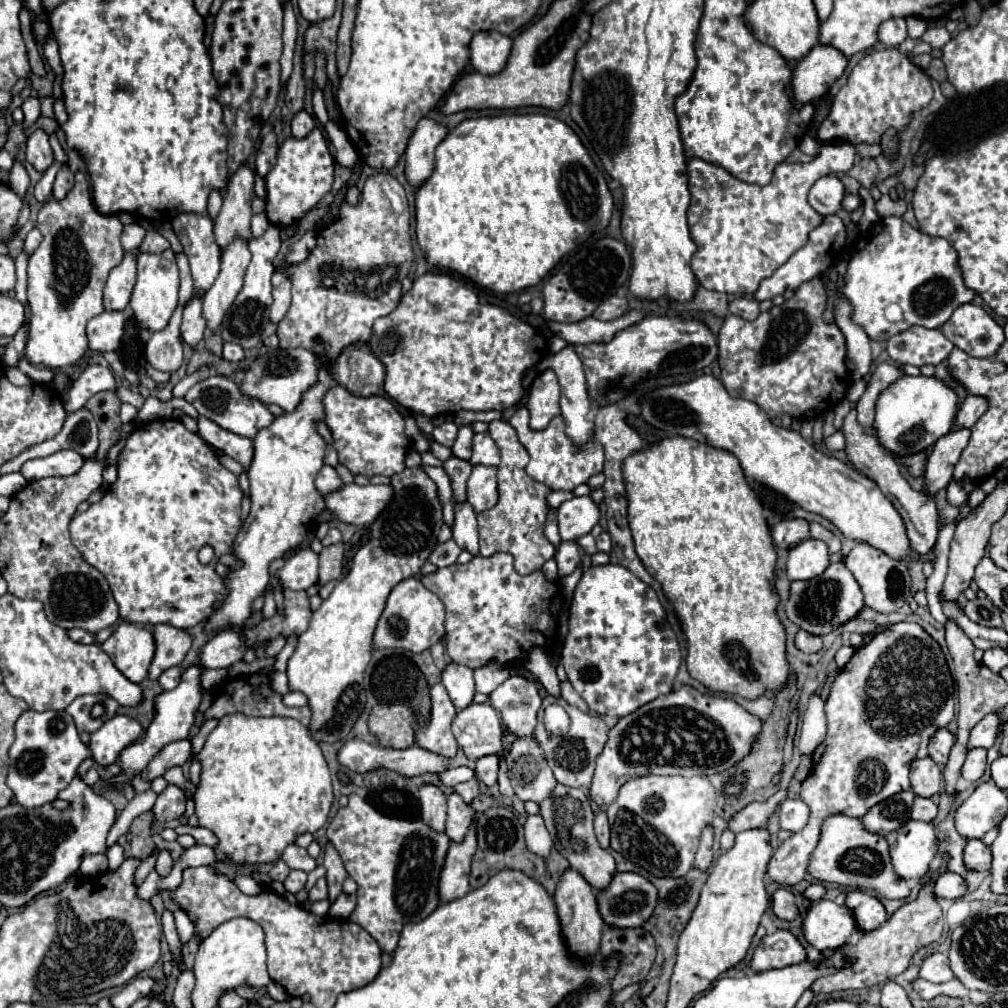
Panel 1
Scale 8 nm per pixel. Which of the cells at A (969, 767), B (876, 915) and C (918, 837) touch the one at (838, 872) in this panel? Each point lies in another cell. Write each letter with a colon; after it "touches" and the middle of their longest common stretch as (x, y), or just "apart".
A: apart
B: touches (860, 889)
C: touches (892, 864)

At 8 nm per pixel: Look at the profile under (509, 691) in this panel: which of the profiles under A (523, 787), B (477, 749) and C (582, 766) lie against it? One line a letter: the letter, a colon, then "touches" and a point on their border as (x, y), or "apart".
A: touches (526, 737)
B: touches (495, 710)
C: touches (537, 716)

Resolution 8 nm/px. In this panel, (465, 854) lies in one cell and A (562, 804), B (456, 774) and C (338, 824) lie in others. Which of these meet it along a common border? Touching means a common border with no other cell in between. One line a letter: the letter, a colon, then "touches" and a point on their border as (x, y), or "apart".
A: apart
B: apart
C: touches (441, 871)

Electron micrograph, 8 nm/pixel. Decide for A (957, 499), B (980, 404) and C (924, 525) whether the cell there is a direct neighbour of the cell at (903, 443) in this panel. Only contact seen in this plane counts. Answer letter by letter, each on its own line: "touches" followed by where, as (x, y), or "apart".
A: apart
B: touches (955, 416)
C: touches (885, 447)

